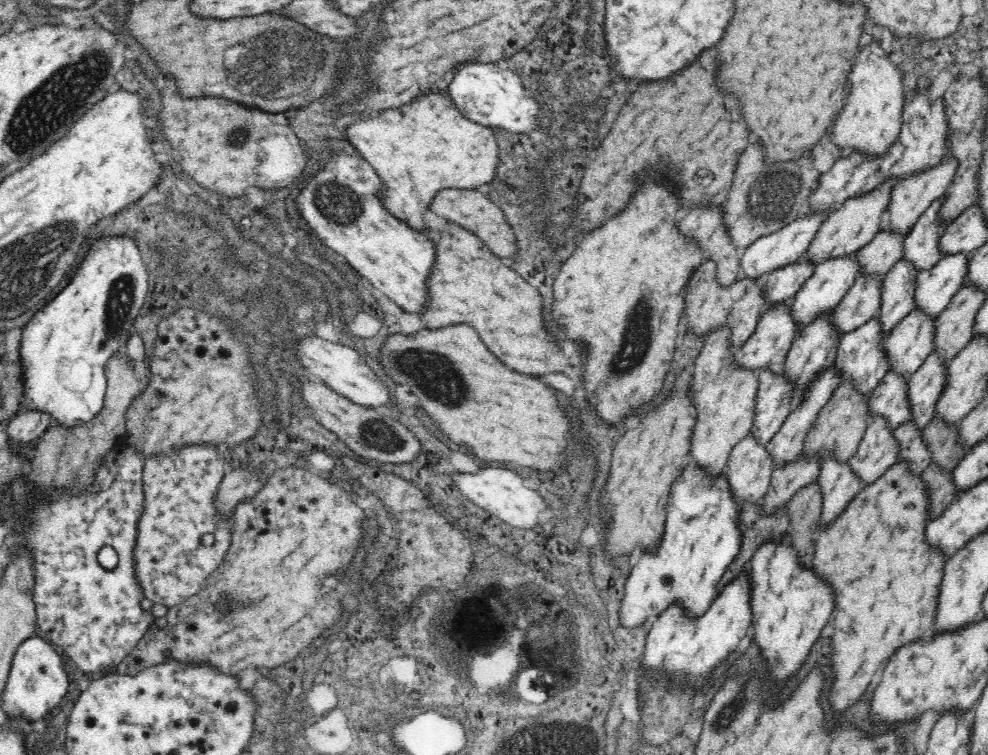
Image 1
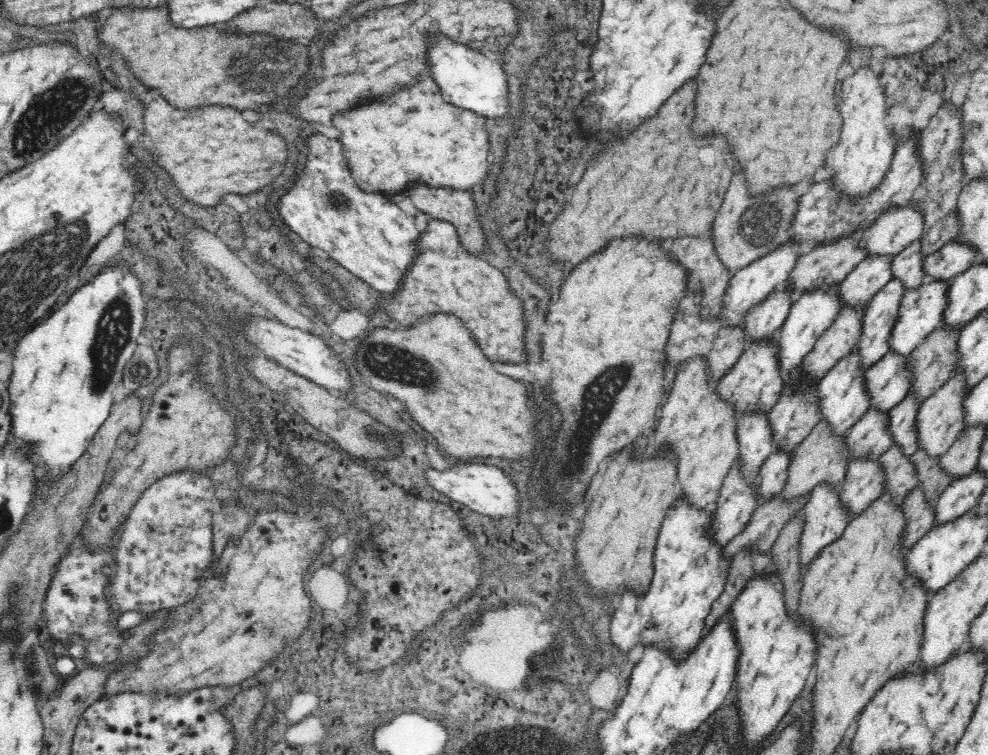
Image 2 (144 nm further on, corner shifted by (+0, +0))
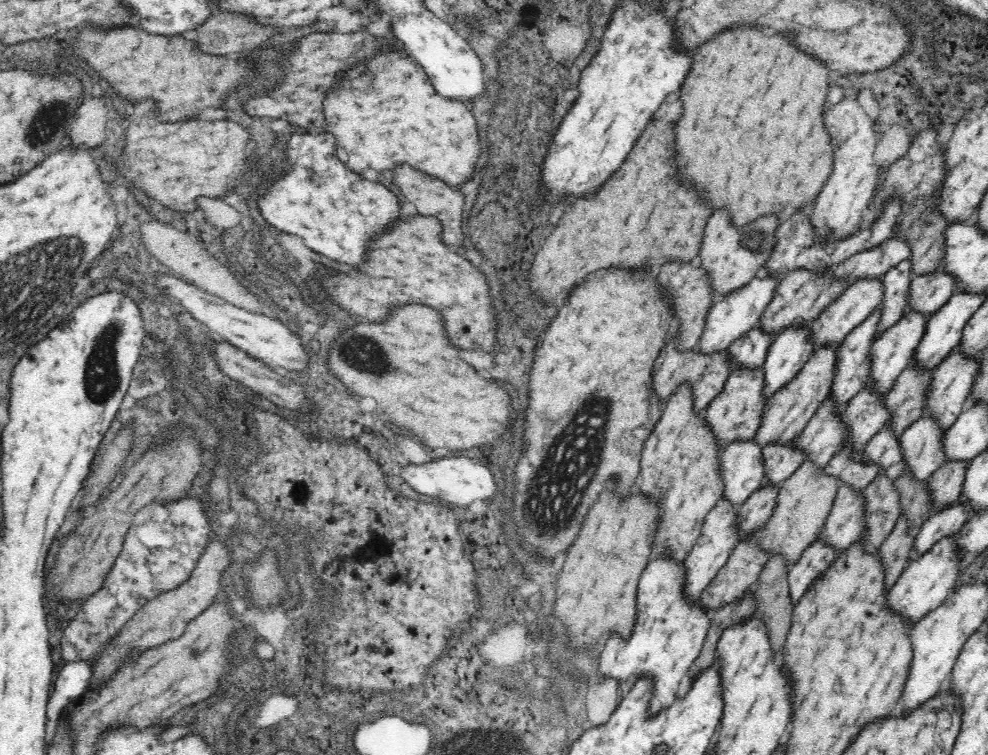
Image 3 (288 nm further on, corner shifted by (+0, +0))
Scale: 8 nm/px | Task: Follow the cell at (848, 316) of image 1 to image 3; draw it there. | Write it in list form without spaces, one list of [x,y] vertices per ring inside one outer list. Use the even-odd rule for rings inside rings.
[[[822,342],[816,348],[816,352],[812,354],[812,358],[804,364],[804,368],[798,370],[798,374],[786,386],[782,386],[768,398],[766,412],[762,416],[762,426],[760,426],[758,434],[754,436],[756,442],[762,444],[762,448],[772,440],[788,442],[792,438],[798,438],[804,432],[808,420],[814,416],[814,410],[820,406],[820,402],[832,390],[836,370],[838,370],[838,352],[840,352],[842,344],[844,342]]]

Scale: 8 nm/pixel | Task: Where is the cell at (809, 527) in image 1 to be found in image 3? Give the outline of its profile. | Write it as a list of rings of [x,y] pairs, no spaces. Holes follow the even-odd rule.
[[[776,552],[762,566],[760,580],[756,584],[758,588],[756,590],[758,594],[756,614],[764,614],[764,620],[768,620],[772,644],[780,658],[782,658],[784,644],[792,628],[792,616],[794,616],[794,604],[790,598],[788,578],[790,578],[790,564],[782,552]]]

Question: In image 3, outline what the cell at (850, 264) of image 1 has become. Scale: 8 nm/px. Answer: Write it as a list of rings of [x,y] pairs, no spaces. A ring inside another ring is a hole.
[[[792,322],[782,328],[782,332],[774,338],[774,344],[768,350],[764,370],[766,370],[766,396],[770,398],[776,390],[786,386],[798,370],[812,358],[816,352],[812,322]]]

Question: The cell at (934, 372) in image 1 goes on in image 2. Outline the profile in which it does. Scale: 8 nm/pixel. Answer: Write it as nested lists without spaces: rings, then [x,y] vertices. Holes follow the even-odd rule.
[[[908,392],[902,402],[898,402],[890,410],[890,430],[894,434],[894,442],[902,444],[904,454],[914,454],[920,448],[920,432],[918,432],[918,412],[922,408],[922,400]]]

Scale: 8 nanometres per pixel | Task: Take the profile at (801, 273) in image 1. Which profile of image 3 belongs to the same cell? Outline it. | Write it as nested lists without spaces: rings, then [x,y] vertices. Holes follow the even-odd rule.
[[[756,324],[748,332],[744,332],[736,342],[730,344],[730,354],[734,366],[746,364],[746,366],[764,366],[770,346],[774,344],[776,334],[764,330],[762,324]]]

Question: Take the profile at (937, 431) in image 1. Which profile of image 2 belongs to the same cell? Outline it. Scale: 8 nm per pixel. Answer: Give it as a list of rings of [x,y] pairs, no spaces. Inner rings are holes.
[[[920,446],[914,454],[912,454],[912,460],[918,468],[918,476],[920,476],[920,484],[924,486],[924,492],[926,492],[926,498],[928,500],[940,500],[942,492],[946,490],[946,486],[950,486],[952,482],[952,476],[944,470],[944,464],[942,464],[942,456],[936,456],[936,454],[930,454],[924,446]]]

